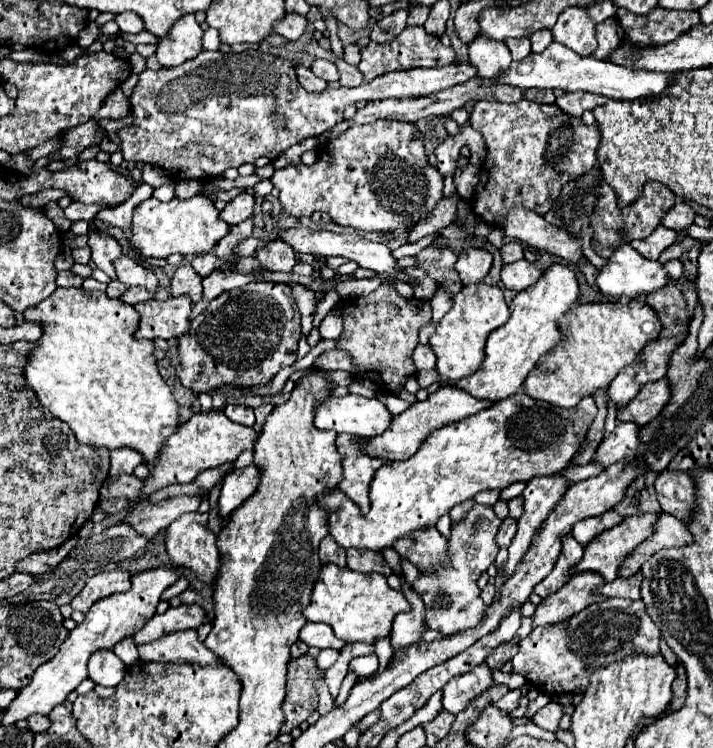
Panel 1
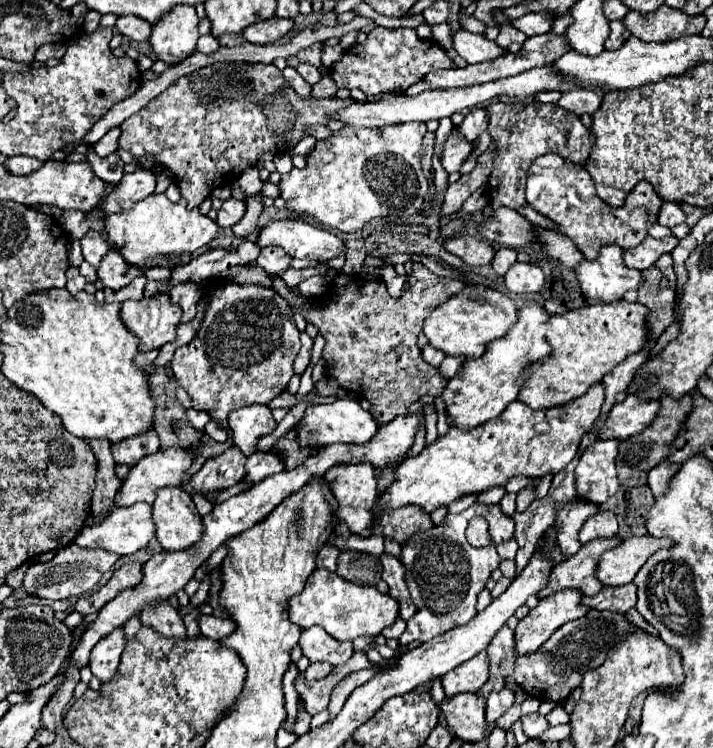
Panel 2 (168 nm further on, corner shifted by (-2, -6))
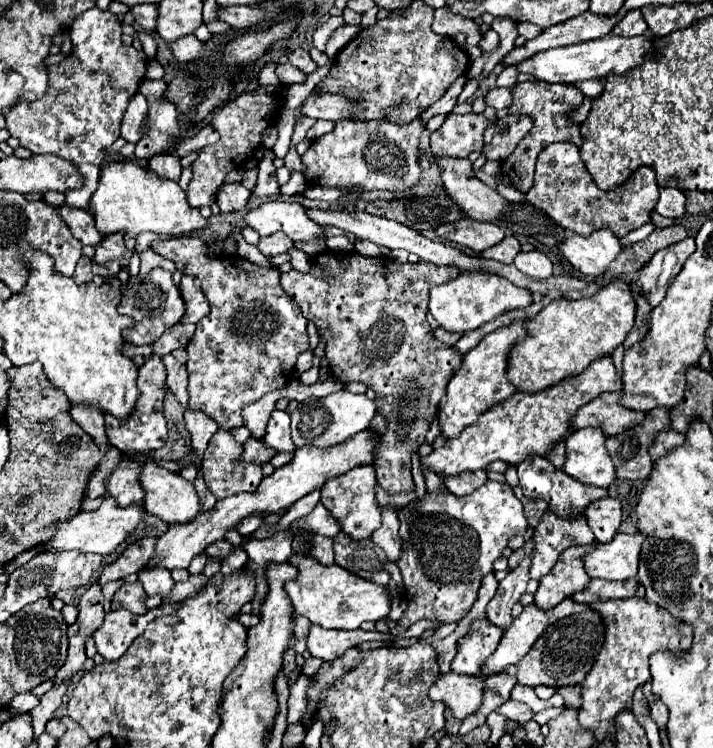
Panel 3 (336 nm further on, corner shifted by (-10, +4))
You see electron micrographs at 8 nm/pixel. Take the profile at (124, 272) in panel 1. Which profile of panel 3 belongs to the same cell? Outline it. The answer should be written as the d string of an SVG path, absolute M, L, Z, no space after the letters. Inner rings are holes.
M114 232L114 234L106 234L100 244L96 246L96 254L94 254L94 262L96 264L106 264L108 260L124 260L130 258L132 252L126 250L124 246L124 232Z

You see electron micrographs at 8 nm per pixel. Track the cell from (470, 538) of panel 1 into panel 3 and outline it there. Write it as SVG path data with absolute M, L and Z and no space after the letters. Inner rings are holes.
M490 480L466 496L454 496L446 488L438 488L436 492L426 494L424 498L404 506L398 512L398 516L400 516L402 556L396 560L396 564L404 580L402 596L408 602L408 608L398 620L396 628L388 630L388 634L392 636L406 632L414 622L422 618L438 620L442 624L458 622L476 602L480 580L488 572L492 572L492 562L500 558L504 546L508 546L508 538L516 534L524 534L528 526L522 512L522 502L514 496L512 488L506 482L490 482Z

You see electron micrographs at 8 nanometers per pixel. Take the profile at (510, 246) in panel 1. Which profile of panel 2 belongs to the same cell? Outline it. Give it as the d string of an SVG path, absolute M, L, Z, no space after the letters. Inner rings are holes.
M498 248L492 260L492 268L498 276L504 276L508 272L508 268L516 262L516 250L514 248Z

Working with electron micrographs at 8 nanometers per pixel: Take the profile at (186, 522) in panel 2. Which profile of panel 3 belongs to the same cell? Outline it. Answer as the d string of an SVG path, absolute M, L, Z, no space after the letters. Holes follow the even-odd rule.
M148 458L142 466L142 472L140 472L140 486L144 490L144 508L158 516L160 520L164 520L166 524L186 524L188 520L194 520L198 514L200 514L200 500L196 496L196 490L194 490L194 484L184 480L180 474L174 474L174 472L168 472L166 468L158 466L152 458Z

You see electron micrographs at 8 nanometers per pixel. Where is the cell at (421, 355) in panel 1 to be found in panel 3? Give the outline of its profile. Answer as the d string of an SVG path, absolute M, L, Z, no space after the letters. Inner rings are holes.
M436 328L434 330L434 336L436 336L436 340L440 340L442 344L450 344L450 346L454 346L460 338L462 338L462 332L448 332L448 330L444 330L444 328Z

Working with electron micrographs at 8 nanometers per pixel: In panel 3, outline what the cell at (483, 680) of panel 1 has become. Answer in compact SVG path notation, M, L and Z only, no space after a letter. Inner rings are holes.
M476 618L468 634L458 640L458 654L452 660L452 670L460 674L480 674L480 664L496 650L502 630L488 618Z

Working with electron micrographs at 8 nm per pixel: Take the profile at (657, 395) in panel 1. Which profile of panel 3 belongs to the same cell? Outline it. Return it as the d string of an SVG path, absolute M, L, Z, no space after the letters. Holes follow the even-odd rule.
M618 392L600 394L596 400L588 402L572 416L572 430L594 426L600 428L606 436L614 436L628 430L632 424L644 420L644 412L620 408L618 400L620 400Z

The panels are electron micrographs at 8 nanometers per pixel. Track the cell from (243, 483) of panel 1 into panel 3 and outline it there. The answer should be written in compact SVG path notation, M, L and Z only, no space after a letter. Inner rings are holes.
M274 410L270 420L268 420L268 430L264 436L264 442L272 448L276 448L278 452L294 452L296 446L292 444L290 438L290 416L288 412L280 412Z

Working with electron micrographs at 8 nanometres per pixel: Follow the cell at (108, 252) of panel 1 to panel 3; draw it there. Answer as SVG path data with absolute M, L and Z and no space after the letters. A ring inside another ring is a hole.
M62 204L56 208L56 212L64 220L64 224L70 228L72 236L76 240L80 240L84 246L86 244L96 246L102 240L102 234L92 224L92 214L88 210L80 210L80 208L72 208L68 204Z

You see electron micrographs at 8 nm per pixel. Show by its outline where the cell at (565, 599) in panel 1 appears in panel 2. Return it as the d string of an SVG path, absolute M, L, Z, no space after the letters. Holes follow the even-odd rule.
M560 590L548 598L542 598L516 628L516 650L528 654L538 650L562 624L588 614L588 606L582 606L580 590Z

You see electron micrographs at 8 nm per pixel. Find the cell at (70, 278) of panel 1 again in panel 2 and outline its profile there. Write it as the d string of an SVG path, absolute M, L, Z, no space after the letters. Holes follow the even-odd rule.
M70 266L70 268L66 270L66 278L68 278L68 282L66 282L66 288L70 290L70 294L76 295L78 292L80 292L80 290L84 290L84 284L86 284L86 280L80 276L78 268Z

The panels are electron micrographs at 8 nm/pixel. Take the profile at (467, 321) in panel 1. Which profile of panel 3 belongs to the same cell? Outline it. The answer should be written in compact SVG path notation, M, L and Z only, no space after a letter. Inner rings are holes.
M464 270L458 274L458 278L434 286L430 290L430 312L436 318L436 322L444 330L452 332L468 332L478 326L482 326L488 320L494 320L506 310L514 308L526 308L532 304L532 294L524 288L514 286L506 278L490 272L480 272L480 270Z

